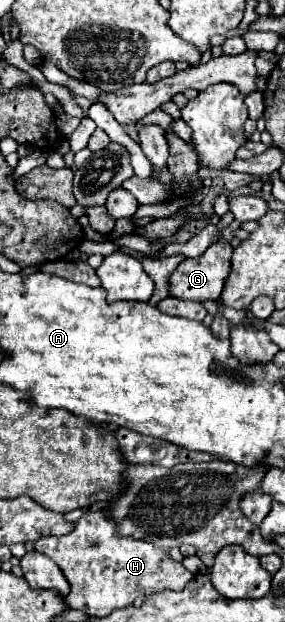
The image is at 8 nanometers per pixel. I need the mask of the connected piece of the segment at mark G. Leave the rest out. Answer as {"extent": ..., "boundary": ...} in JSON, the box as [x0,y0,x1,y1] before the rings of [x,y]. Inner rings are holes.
{"extent":[168,240,232,302],"boundary":[[[218,240],[202,256],[186,258],[170,274],[168,296],[178,298],[178,300],[196,300],[196,302],[206,302],[206,300],[220,298],[220,292],[224,288],[224,280],[230,272],[230,256],[232,256],[232,246],[226,240]]]}

